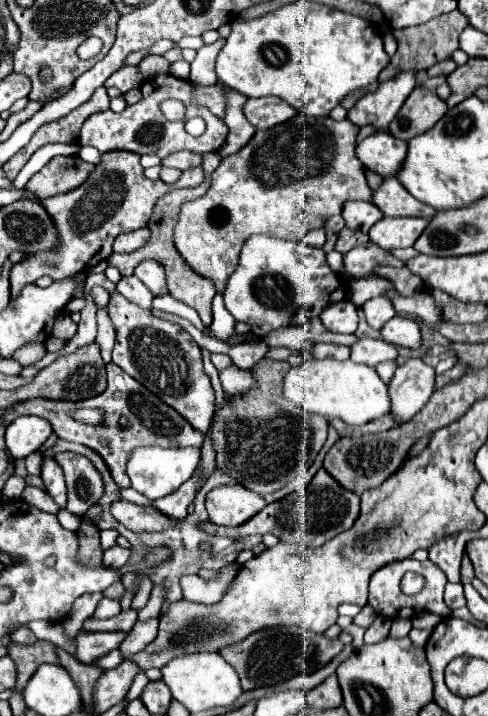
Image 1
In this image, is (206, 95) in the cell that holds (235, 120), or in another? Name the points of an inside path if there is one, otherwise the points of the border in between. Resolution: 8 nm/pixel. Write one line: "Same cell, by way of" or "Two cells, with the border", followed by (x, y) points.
Two cells, with the border (216, 85), (220, 87), (220, 90), (222, 91), (222, 94), (224, 95), (226, 101), (226, 111), (224, 114), (224, 119)

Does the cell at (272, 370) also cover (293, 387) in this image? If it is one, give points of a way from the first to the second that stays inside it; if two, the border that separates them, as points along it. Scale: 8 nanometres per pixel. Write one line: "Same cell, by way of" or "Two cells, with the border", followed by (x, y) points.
Two cells, with the border (291, 368), (284, 376), (283, 395), (296, 406), (304, 409), (305, 413), (321, 415), (329, 420)

